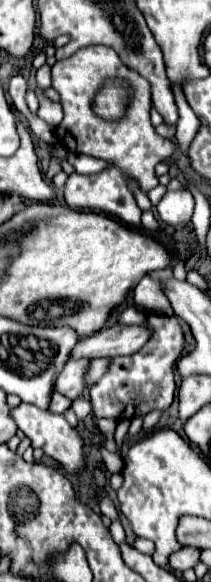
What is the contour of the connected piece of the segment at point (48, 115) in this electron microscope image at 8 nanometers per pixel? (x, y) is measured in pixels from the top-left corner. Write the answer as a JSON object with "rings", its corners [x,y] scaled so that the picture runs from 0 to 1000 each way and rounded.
{"rings":[[[175,153],[175,167],[185,167],[185,191],[175,191],[175,198],[185,198],[213,211],[232,211],[242,218],[270,218],[280,208],[289,208],[289,184],[280,184],[280,177],[213,170],[213,167],[194,163],[194,153]]]}

